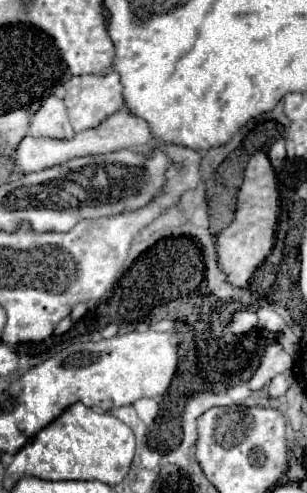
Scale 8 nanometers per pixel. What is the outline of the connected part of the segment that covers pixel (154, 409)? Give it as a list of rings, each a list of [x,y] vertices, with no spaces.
[[[143,397],[144,399],[139,399],[137,403],[131,403],[133,405],[133,409],[135,409],[135,413],[137,413],[137,417],[145,423],[145,427],[149,429],[149,427],[153,423],[153,419],[155,419],[159,412],[158,402],[155,401],[156,397]]]

